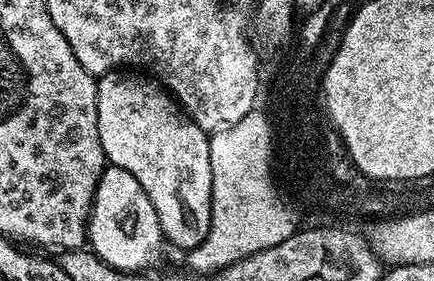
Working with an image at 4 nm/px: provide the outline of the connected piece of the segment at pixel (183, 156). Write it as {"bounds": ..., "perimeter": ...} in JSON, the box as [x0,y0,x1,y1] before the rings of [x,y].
{"bounds":[96,69,212,249],"perimeter":[[[128,69],[108,71],[105,75],[96,79],[96,96],[98,97],[98,137],[102,141],[104,158],[109,164],[118,169],[126,169],[142,185],[142,189],[150,197],[150,205],[154,205],[154,213],[158,213],[160,227],[164,231],[164,238],[169,244],[176,247],[191,249],[198,246],[206,237],[212,220],[212,174],[210,173],[210,145],[208,144],[209,132],[203,131],[184,111],[184,108],[176,102],[175,98],[165,88],[161,87],[155,78],[144,73],[133,73]]]}

